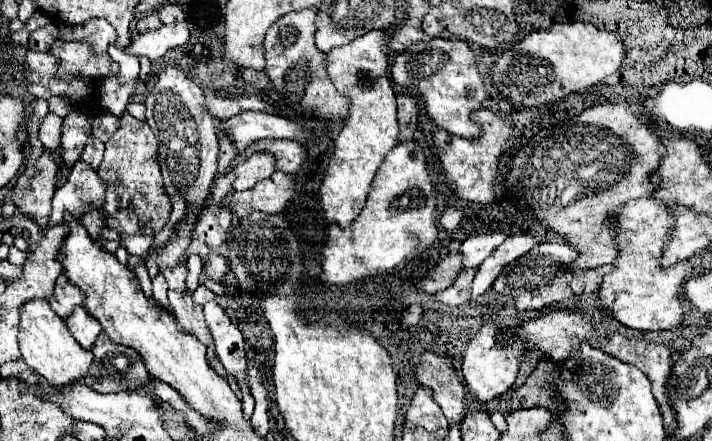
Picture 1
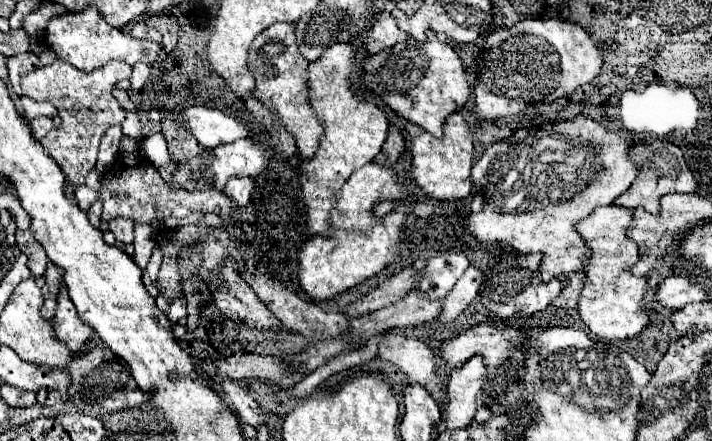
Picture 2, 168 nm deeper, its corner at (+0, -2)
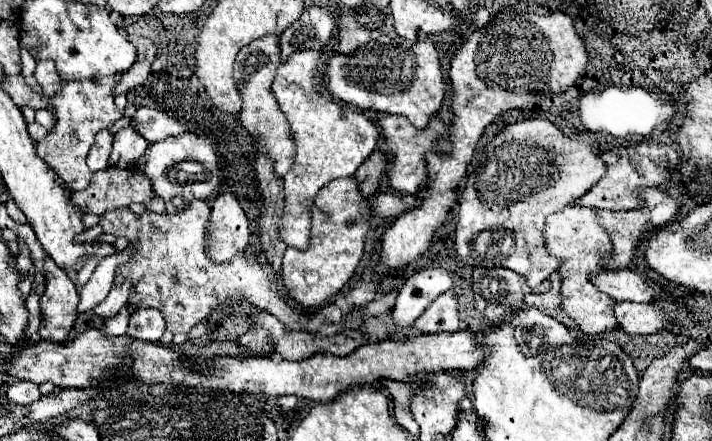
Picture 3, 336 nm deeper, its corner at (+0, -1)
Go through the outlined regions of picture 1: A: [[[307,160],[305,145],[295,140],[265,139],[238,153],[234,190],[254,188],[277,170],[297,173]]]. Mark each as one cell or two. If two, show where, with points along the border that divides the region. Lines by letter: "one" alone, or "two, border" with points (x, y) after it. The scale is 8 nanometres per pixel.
A: two, border (237, 161), (257, 151), (269, 151), (274, 156), (274, 164), (277, 169)

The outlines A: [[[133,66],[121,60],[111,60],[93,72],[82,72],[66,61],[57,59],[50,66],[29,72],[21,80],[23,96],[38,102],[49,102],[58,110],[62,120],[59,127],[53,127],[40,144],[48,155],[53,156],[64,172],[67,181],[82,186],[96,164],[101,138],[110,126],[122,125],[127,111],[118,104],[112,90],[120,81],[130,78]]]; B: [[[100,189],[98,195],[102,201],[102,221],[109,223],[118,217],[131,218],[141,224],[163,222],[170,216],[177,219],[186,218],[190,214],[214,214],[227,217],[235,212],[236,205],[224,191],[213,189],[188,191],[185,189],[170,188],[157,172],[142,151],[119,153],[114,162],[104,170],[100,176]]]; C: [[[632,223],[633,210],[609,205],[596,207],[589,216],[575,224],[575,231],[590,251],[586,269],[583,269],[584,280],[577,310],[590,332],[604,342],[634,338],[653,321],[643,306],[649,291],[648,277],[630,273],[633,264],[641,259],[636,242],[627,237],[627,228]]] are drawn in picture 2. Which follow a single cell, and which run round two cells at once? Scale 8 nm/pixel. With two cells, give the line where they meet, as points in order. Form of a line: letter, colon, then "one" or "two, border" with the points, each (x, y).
A: one
B: one
C: one

